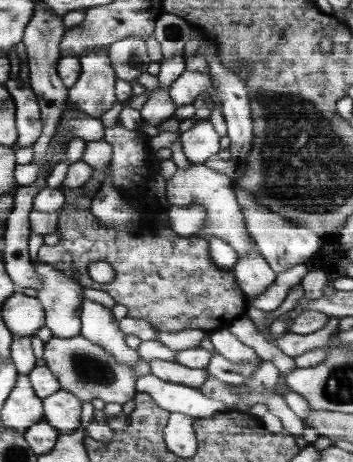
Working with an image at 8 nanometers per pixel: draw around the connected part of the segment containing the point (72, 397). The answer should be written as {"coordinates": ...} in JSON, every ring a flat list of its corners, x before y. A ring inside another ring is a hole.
{"coordinates":[[62,388,45,399,45,420,63,433,74,433,82,425,84,404,81,396]]}

